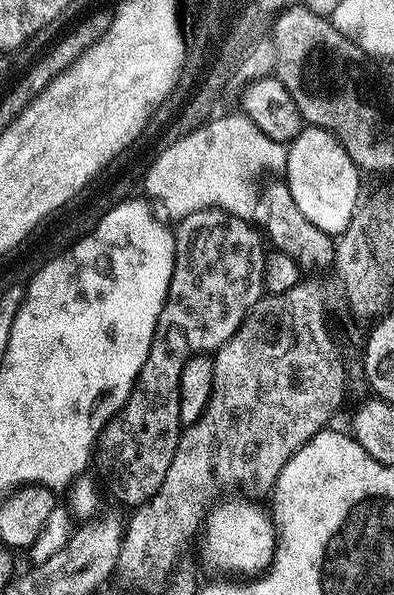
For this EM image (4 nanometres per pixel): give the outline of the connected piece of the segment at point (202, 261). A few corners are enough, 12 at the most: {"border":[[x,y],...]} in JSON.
{"border":[[246,217],[174,226],[149,355],[93,465],[123,505],[165,483],[187,333],[230,335],[265,295]]}

